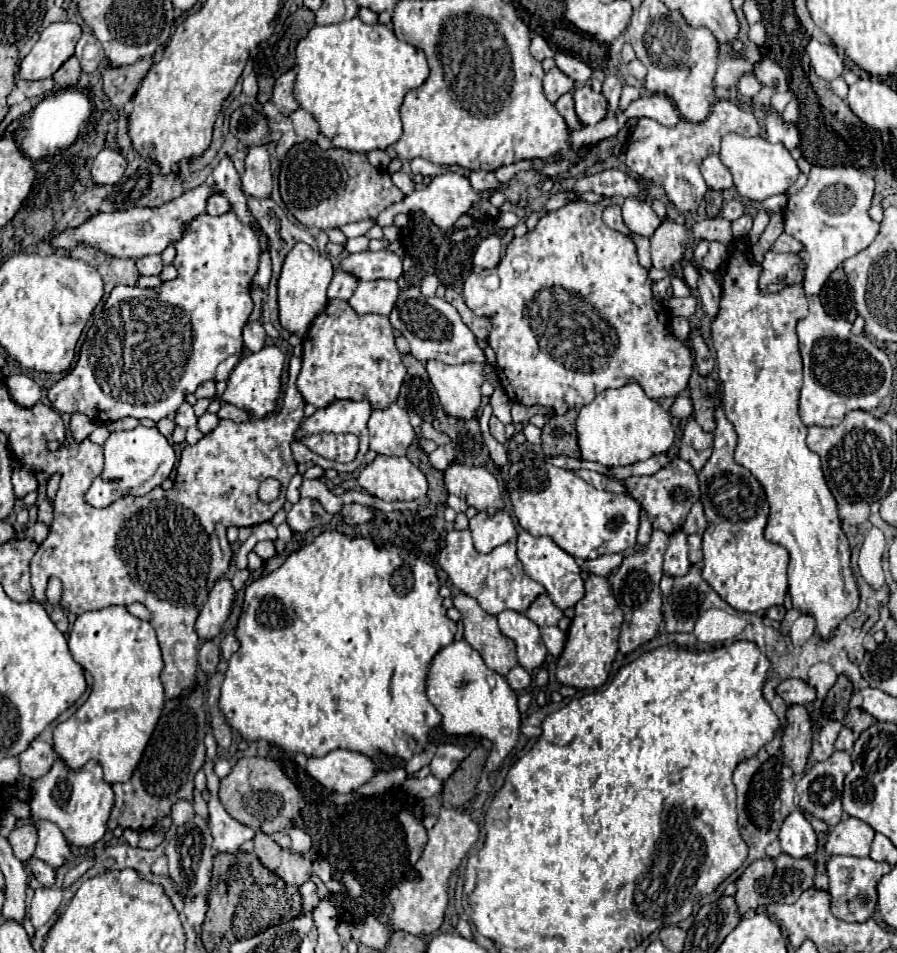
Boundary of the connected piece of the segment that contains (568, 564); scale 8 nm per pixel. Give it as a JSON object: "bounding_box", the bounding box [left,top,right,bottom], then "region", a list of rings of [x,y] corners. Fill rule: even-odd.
{"bounding_box":[518,531,584,609],"region":[[[522,531],[518,535],[518,559],[524,565],[526,575],[530,575],[534,581],[542,583],[550,595],[550,599],[560,607],[568,609],[576,605],[584,597],[584,579],[580,575],[580,567],[572,555],[562,551],[552,539],[548,537],[532,537],[530,533]]]}

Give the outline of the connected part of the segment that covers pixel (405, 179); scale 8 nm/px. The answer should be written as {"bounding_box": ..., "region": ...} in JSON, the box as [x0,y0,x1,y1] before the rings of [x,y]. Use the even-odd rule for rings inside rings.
{"bounding_box":[390,171,414,195],"region":[[[398,171],[398,173],[392,173],[390,175],[392,177],[392,181],[394,181],[394,185],[398,187],[398,189],[402,189],[406,195],[410,195],[412,191],[414,191],[414,181],[406,175],[406,173],[402,173],[402,171]]]}

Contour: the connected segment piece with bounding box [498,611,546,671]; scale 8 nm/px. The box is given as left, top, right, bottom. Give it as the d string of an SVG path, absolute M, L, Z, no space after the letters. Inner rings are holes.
M502 611L498 615L498 625L500 625L500 631L516 643L518 663L524 669L532 671L544 663L546 647L542 643L540 629L524 613Z

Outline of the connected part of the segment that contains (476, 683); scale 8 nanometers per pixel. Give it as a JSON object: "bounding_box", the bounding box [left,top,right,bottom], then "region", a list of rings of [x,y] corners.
{"bounding_box":[426,639,520,775],"region":[[[462,639],[452,641],[432,657],[426,679],[426,695],[442,715],[442,729],[448,735],[476,735],[488,737],[492,741],[492,751],[488,755],[484,771],[488,775],[498,771],[506,755],[516,745],[520,727],[518,695],[510,689],[506,679],[488,669],[482,655]]]}

